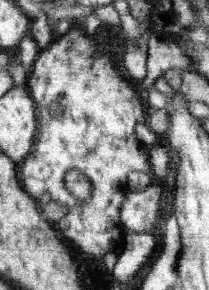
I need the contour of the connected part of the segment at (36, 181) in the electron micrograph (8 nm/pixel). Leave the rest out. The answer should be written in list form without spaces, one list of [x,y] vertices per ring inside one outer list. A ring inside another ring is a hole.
[[[67,32],[61,35],[61,39],[58,42],[51,44],[48,49],[44,49],[36,56],[34,65],[30,70],[25,86],[35,104],[36,117],[38,120],[37,137],[35,143],[33,144],[33,150],[27,154],[26,158],[22,162],[17,163],[17,174],[20,178],[21,186],[32,197],[38,199],[42,196],[42,194],[44,194],[44,192],[48,192],[48,194],[51,196],[51,200],[57,200],[65,206],[68,206],[68,213],[58,221],[58,228],[61,237],[67,237],[73,244],[78,245],[80,250],[83,252],[94,254],[95,258],[103,258],[107,252],[114,251],[118,255],[120,244],[124,238],[124,226],[119,221],[119,208],[121,207],[125,193],[128,190],[127,180],[129,172],[138,171],[143,173],[152,173],[152,171],[149,161],[150,147],[145,145],[136,137],[137,123],[146,124],[144,118],[146,108],[144,105],[142,105],[142,103],[140,103],[141,97],[138,95],[137,91],[134,91],[134,88],[130,86],[130,82],[128,82],[128,80],[126,80],[126,78],[120,74],[118,66],[114,66],[112,51],[108,51],[107,48],[104,47],[104,54],[97,55],[96,51],[94,50],[94,45],[96,42],[93,42],[93,40],[87,36],[86,42],[88,42],[88,46],[84,46],[84,44],[82,44],[82,40],[78,40],[78,34],[74,34],[74,32]],[[55,102],[61,106],[62,114],[60,114],[60,116],[56,116],[56,114],[52,116],[52,114],[46,112],[46,107],[48,104],[54,104]],[[72,169],[79,170],[82,174],[84,174],[84,176],[87,176],[93,185],[91,197],[88,197],[85,201],[81,201],[77,196],[74,196],[66,188],[65,182],[63,181],[65,172]]]

